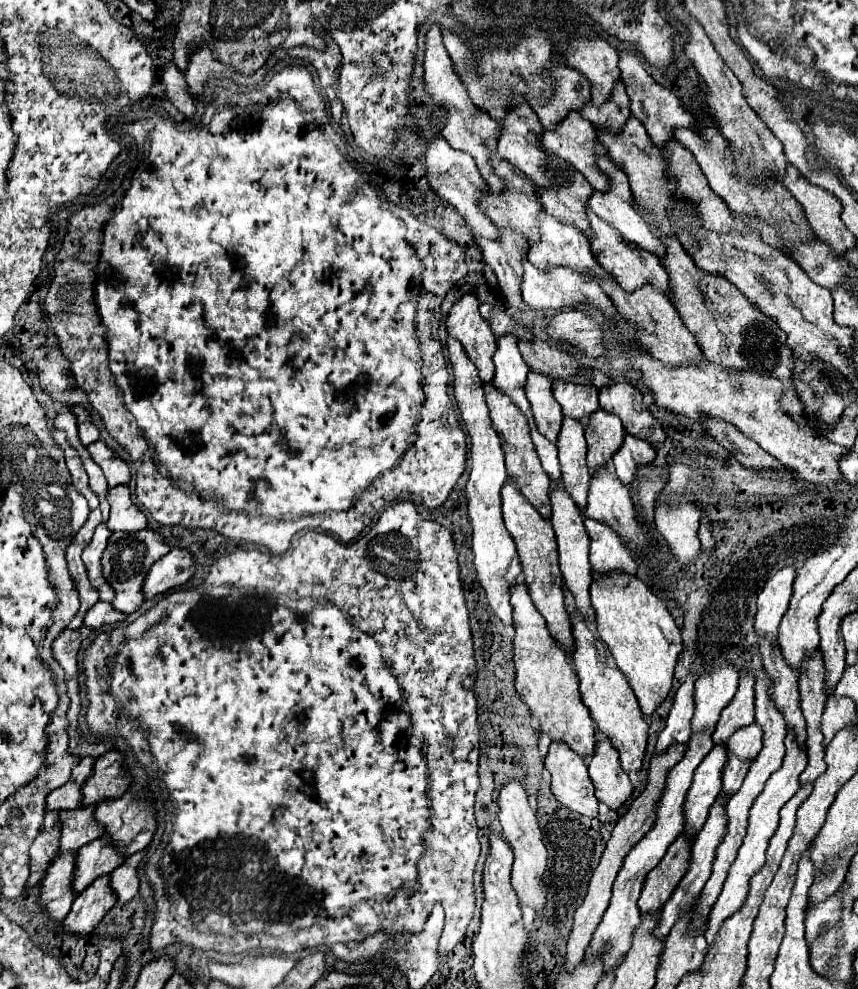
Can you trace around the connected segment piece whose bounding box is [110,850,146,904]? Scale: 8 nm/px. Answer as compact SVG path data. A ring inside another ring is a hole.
M144 850L128 856L124 860L124 864L110 874L110 878L112 878L112 890L118 896L118 904L128 902L128 900L132 900L138 894L140 880L136 876L136 870L138 870L138 864L142 862L144 856L146 856Z

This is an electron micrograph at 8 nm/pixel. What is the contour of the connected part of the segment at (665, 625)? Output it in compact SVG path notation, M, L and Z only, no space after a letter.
M624 572L596 576L590 586L590 596L596 610L596 632L600 640L634 690L642 714L652 716L672 690L676 658L682 652L682 638L666 604L652 594L644 580L626 576Z

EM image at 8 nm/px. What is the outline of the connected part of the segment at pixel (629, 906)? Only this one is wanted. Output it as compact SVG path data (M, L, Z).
M706 728L702 732L696 732L690 736L690 742L688 742L688 750L686 750L686 756L684 760L680 760L668 774L668 780L666 780L666 792L664 796L660 798L658 802L658 808L656 808L656 824L652 826L652 830L640 840L640 844L636 844L636 848L632 848L632 854L628 854L628 858L624 860L624 866L620 870L620 874L616 876L616 882L614 882L614 890L612 890L612 900L610 900L610 906L608 910L604 912L602 916L602 922L598 924L596 932L594 932L594 938L592 938L592 944L586 952L586 958L588 962L592 962L592 956L596 954L598 948L602 946L610 946L610 952L606 952L602 956L602 962L604 962L604 970L606 968L612 968L620 962L620 958L624 958L624 952L626 948L630 948L632 944L632 932L636 928L636 924L640 924L640 908L638 908L638 896L642 892L642 884L646 880L646 874L658 864L658 860L666 854L668 846L676 840L676 836L682 832L684 828L684 802L686 802L686 792L692 784L692 776L694 776L694 768L704 760L704 756L712 750L714 742L712 742L712 730Z

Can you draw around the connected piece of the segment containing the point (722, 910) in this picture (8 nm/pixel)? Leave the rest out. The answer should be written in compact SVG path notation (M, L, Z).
M788 728L788 736L786 736L786 756L784 756L784 762L780 766L780 770L776 770L762 794L754 800L752 808L750 808L750 822L748 822L748 834L742 842L742 848L738 850L738 856L734 860L734 864L730 866L728 870L728 878L724 882L724 888L722 888L722 894L718 896L712 912L710 912L710 920L708 920L708 930L706 930L706 940L708 944L712 944L712 940L716 938L716 932L720 930L720 924L732 916L732 912L736 912L736 908L740 908L740 904L744 904L744 896L748 896L748 880L752 878L752 874L756 874L756 870L760 870L764 866L764 860L766 860L766 848L768 848L768 840L774 836L776 828L778 828L778 812L782 808L782 804L786 800L790 800L794 796L794 792L800 788L800 774L804 772L806 764L808 764L808 754L806 754L806 748L802 744L798 744L796 740L796 734L792 728Z

